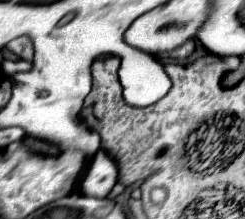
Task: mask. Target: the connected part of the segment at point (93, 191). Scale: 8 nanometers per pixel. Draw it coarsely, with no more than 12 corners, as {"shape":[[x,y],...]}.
{"shape":[[99,149],[79,187],[107,197],[117,183],[117,163]]}

